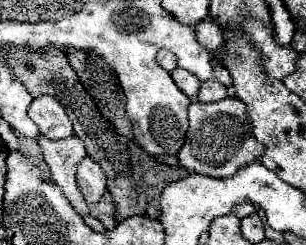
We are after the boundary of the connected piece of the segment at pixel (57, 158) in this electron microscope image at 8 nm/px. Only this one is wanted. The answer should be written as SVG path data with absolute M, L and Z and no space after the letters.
M36 136L36 142L42 150L44 162L50 168L52 180L62 188L68 202L74 206L74 210L80 216L88 214L88 204L84 202L78 184L76 184L76 166L86 156L84 142L78 136L70 136L64 140L48 140L46 136Z

